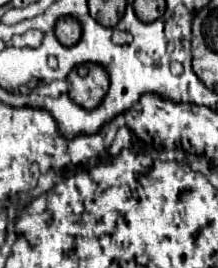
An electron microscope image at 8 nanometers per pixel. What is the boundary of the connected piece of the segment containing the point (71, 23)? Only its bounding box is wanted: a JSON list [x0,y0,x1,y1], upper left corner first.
[55,17,81,45]

